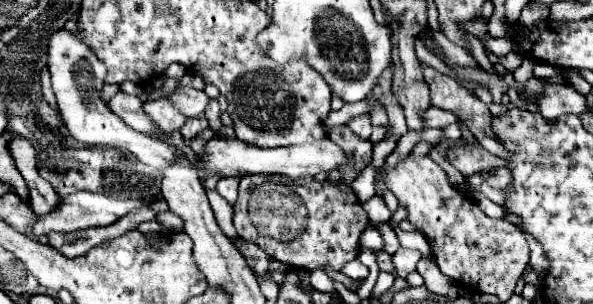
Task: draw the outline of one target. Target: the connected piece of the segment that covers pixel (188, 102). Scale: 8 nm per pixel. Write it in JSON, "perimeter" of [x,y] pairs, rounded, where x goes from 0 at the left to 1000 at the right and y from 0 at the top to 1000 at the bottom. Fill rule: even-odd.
{"perimeter":[[[300,286],[297,299],[283,306],[280,326],[290,332],[293,359],[300,359],[314,385],[334,385],[351,345],[351,313],[324,286]]]}

